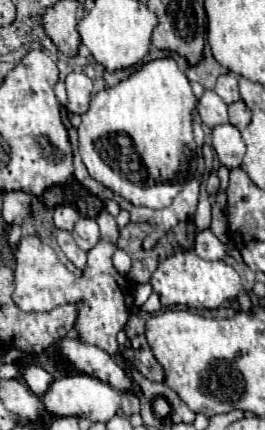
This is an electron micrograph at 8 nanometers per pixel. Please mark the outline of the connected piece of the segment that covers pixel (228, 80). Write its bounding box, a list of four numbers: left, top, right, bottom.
[214,74,240,104]

